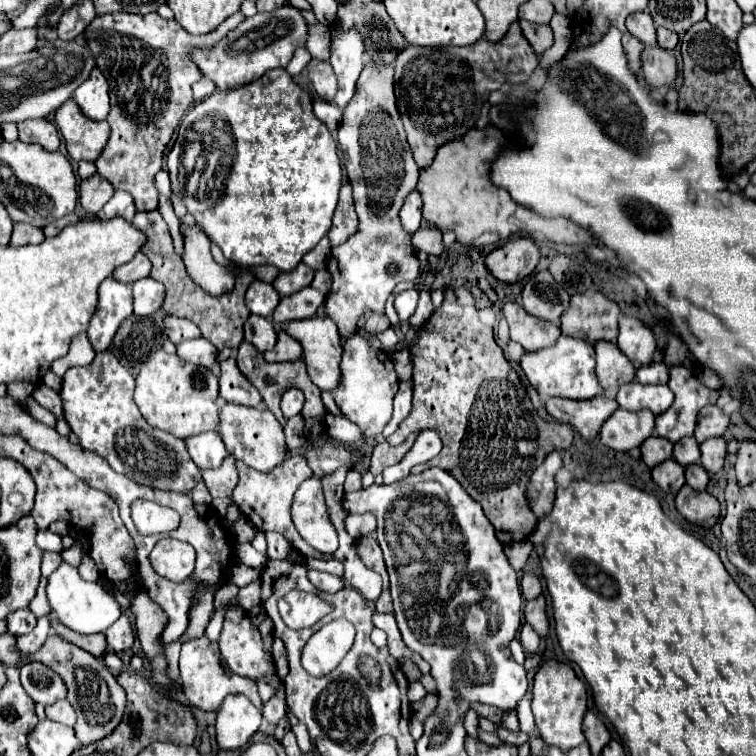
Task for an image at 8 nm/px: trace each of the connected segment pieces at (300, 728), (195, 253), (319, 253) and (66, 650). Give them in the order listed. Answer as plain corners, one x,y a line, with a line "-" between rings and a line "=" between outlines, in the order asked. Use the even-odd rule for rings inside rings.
288,711
288,719
290,719
290,723
292,723
292,731
294,731
294,735
296,735
296,739
298,739
298,745
300,745
300,749
302,751
312,751
314,747
312,747
312,743
310,743
310,737
308,737
308,731
306,731
306,727
=
196,225
184,237
184,265
188,275
210,295
222,295
234,289
234,275
230,269
218,265
210,253
210,240
=
324,237
302,261
312,269
322,269
326,265
328,255
330,255
330,241
326,241
326,237
=
52,633
42,645
42,651
38,651
34,657
28,657
28,663
30,661
42,661
44,665
50,665
50,669
54,669
54,673
58,673
62,681
66,681
66,689
68,689
66,699
70,701
70,705
78,715
74,729
82,745
94,743
114,731
114,727
120,723
124,715
126,695
102,659
96,659
84,649
70,645
70,641

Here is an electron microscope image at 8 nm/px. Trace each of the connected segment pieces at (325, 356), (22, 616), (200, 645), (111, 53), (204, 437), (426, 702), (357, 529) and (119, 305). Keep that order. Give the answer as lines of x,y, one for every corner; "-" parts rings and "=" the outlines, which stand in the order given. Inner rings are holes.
310,317
310,319
298,319
298,321
290,321
290,323
282,323
278,327
278,331
290,333
290,337
294,337
296,341
300,341
304,355
302,359
306,361
306,369
310,373
310,379
314,381
314,385
318,385
320,389
332,389
338,385
340,381
340,335
336,329
336,323
328,317
=
18,609
18,611
10,613
10,617
6,617
6,625
8,625
8,631
12,635
20,637
20,635
26,635
34,629
36,617
30,609
=
206,637
182,643
182,653
180,653
180,685
182,685
184,695
188,697
188,703
198,707
198,709
202,709
202,711
216,711
220,707
220,703
224,701
224,697
230,695
230,693
242,693
256,707
262,707
256,683
252,679
242,677
242,675
234,675
226,667
226,663
222,661
218,645
208,643
=
110,13
96,17
84,31
84,39
96,57
96,67
106,73
110,85
110,139
96,161
98,175
108,179
114,189
132,193
136,211
154,211
158,193
154,175
162,167
162,153
180,125
182,115
194,105
192,85
202,79
202,71
190,61
192,49
210,49
244,21
242,13
228,17
214,33
194,37
174,19
162,19
158,13
132,15
=
206,431
200,435
188,437
184,441
186,441
192,461
200,469
218,469
222,465
222,461
228,457
224,441
220,439
220,435
216,431
=
428,693
424,699
412,703
412,717
418,721
424,721
436,707
436,693
=
366,513
366,515
348,515
346,521
344,521
344,525
346,525
348,533
358,539
358,535
364,537
364,535
368,535
368,533
374,533
374,529
376,529
376,519
374,519
374,515
370,515
370,513
=
112,277
104,279
98,289
98,307
88,327
88,339
96,353
110,347
120,323
132,315
132,287

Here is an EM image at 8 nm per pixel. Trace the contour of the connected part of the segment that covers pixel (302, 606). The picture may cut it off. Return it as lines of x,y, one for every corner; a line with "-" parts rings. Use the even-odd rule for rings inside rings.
292,590
278,601
278,611
286,625
298,630
314,625
318,619
330,613
330,605
312,593

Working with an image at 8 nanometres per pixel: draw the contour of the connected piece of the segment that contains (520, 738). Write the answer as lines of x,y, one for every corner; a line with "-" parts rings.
498,723
498,737
506,743
514,744
516,746
529,741
529,736
519,731
518,733
513,733
502,727
501,723

